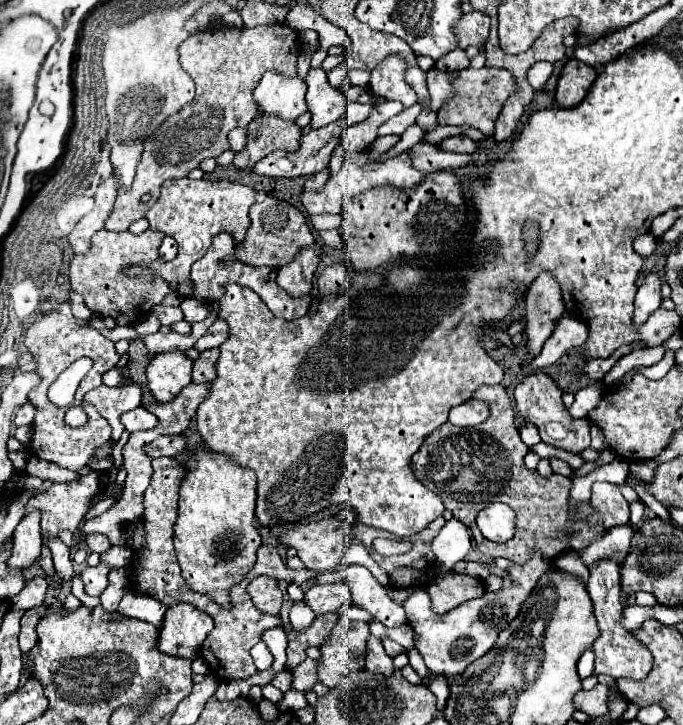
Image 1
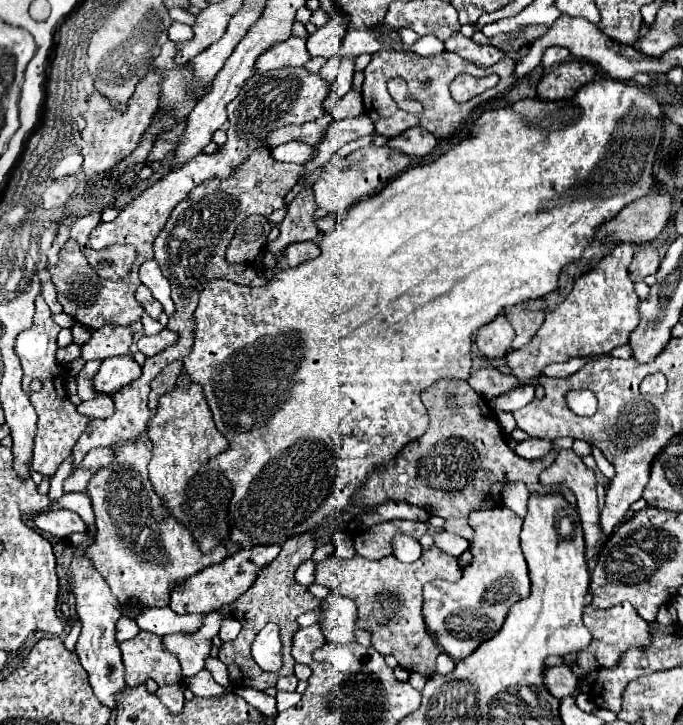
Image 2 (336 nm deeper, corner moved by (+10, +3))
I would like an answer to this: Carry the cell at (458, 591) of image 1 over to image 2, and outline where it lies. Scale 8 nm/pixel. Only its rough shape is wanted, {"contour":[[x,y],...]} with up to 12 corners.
{"contour":[[440,548],[316,564],[316,582],[352,598],[372,646],[430,676],[440,654],[422,620],[422,588],[456,582]]}

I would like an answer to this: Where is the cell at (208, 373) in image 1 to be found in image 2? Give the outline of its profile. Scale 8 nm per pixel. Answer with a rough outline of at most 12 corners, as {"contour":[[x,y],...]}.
{"contour":[[182,362],[162,368],[152,380],[148,408],[156,410],[160,396],[176,388]]}

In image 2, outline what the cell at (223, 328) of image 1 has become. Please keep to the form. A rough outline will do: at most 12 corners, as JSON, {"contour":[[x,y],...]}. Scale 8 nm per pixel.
{"contour":[[164,328],[156,336],[142,336],[138,350],[154,356],[180,340],[178,332]]}

